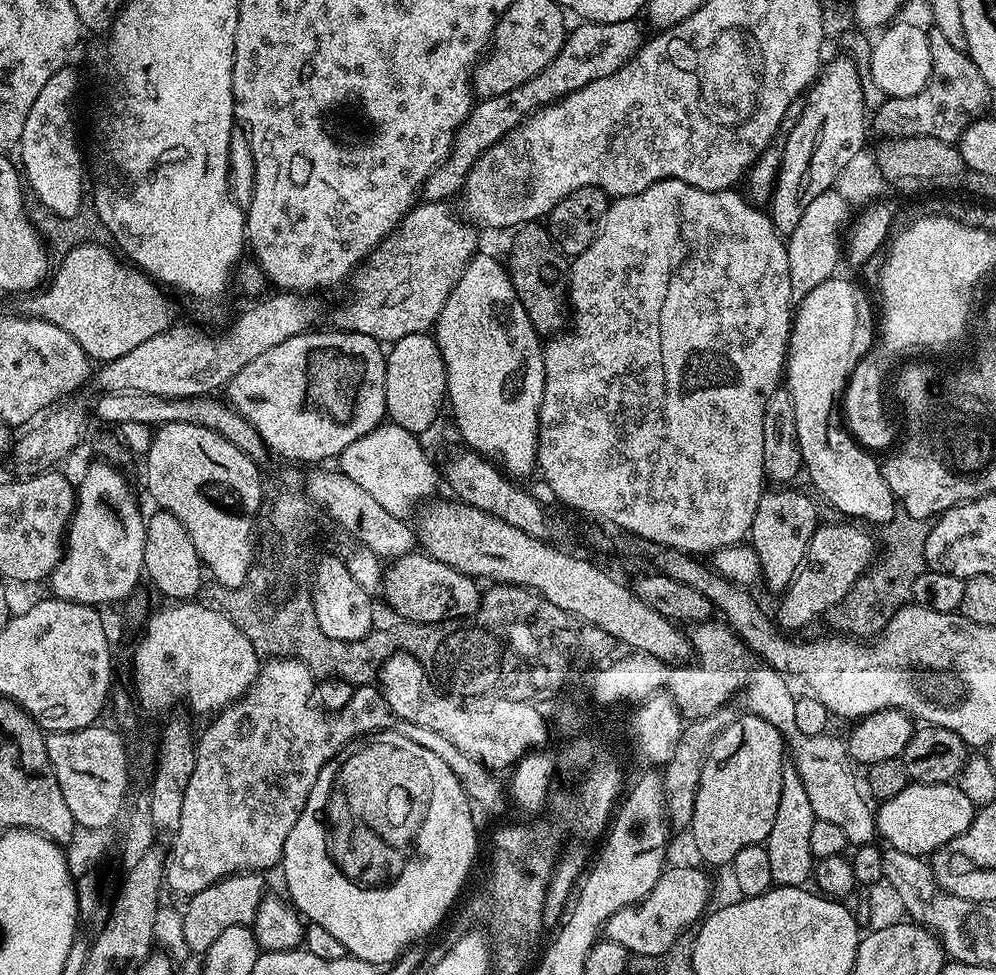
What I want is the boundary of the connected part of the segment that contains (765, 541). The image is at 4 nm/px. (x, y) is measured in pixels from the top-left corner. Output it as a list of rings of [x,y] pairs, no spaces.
[[[776,486],[765,491],[758,502],[758,510],[754,510],[750,543],[760,558],[763,583],[768,583],[769,590],[775,594],[783,593],[808,558],[810,538],[818,527],[817,501],[813,500],[796,486]]]

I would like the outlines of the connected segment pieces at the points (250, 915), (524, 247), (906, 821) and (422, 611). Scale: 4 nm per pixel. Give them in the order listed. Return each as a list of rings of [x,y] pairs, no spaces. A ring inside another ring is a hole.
[[[235,872],[187,897],[188,905],[182,908],[182,931],[189,953],[203,954],[218,939],[218,934],[230,930],[230,926],[251,925],[266,892],[262,877],[260,872]]]
[[[543,223],[522,224],[511,236],[506,267],[514,294],[518,294],[518,302],[522,302],[522,310],[526,310],[526,318],[530,318],[537,333],[555,334],[566,324],[569,257],[557,246]]]
[[[908,783],[902,794],[883,801],[875,809],[876,830],[879,839],[890,848],[905,851],[906,854],[931,857],[946,842],[958,838],[966,832],[976,817],[978,808],[963,793],[959,783],[950,784],[913,784]]]
[[[420,550],[407,552],[391,561],[382,572],[382,597],[401,620],[418,624],[442,623],[446,620],[473,616],[480,605],[482,588],[473,577],[438,562]]]

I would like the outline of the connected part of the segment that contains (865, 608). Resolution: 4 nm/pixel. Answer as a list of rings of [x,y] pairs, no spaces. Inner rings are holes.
[[[903,514],[897,515],[891,524],[883,529],[882,551],[872,567],[857,580],[841,604],[834,604],[826,613],[829,629],[852,638],[872,638],[890,622],[895,612],[909,603],[912,598],[914,578],[926,570],[924,547],[929,525]]]

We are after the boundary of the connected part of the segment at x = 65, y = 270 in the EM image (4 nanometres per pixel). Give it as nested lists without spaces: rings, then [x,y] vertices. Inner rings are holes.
[[[82,244],[76,249],[70,250],[59,263],[60,265],[57,268],[55,265],[54,271],[51,273],[50,283],[47,287],[25,299],[28,301],[25,302],[23,311],[66,330],[85,351],[90,361],[107,362],[122,358],[124,354],[129,354],[134,347],[149,341],[154,335],[162,334],[174,324],[172,304],[168,301],[167,296],[169,293],[151,276],[121,259],[111,247]]]

